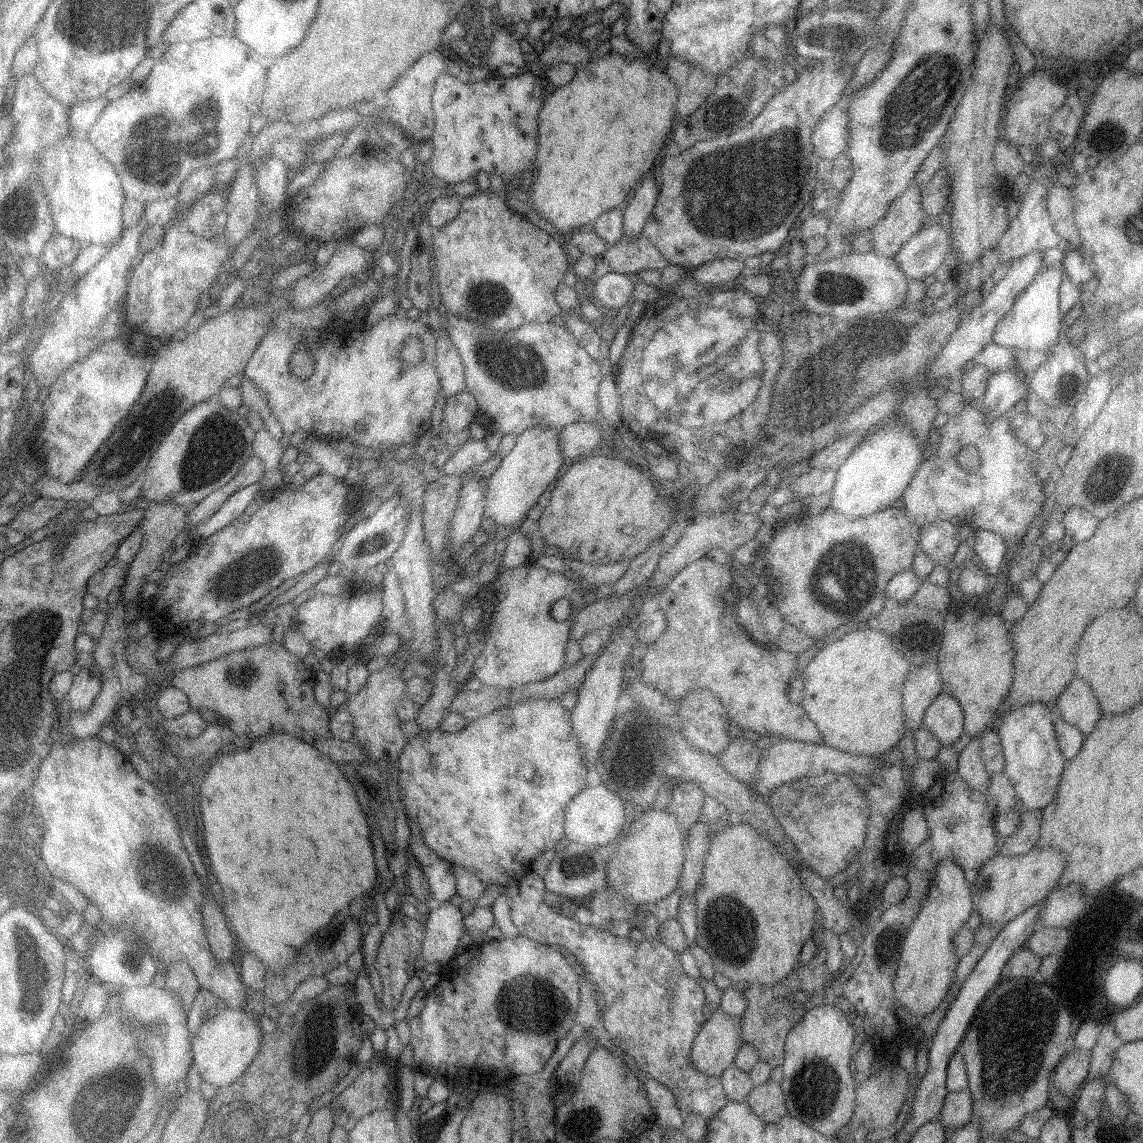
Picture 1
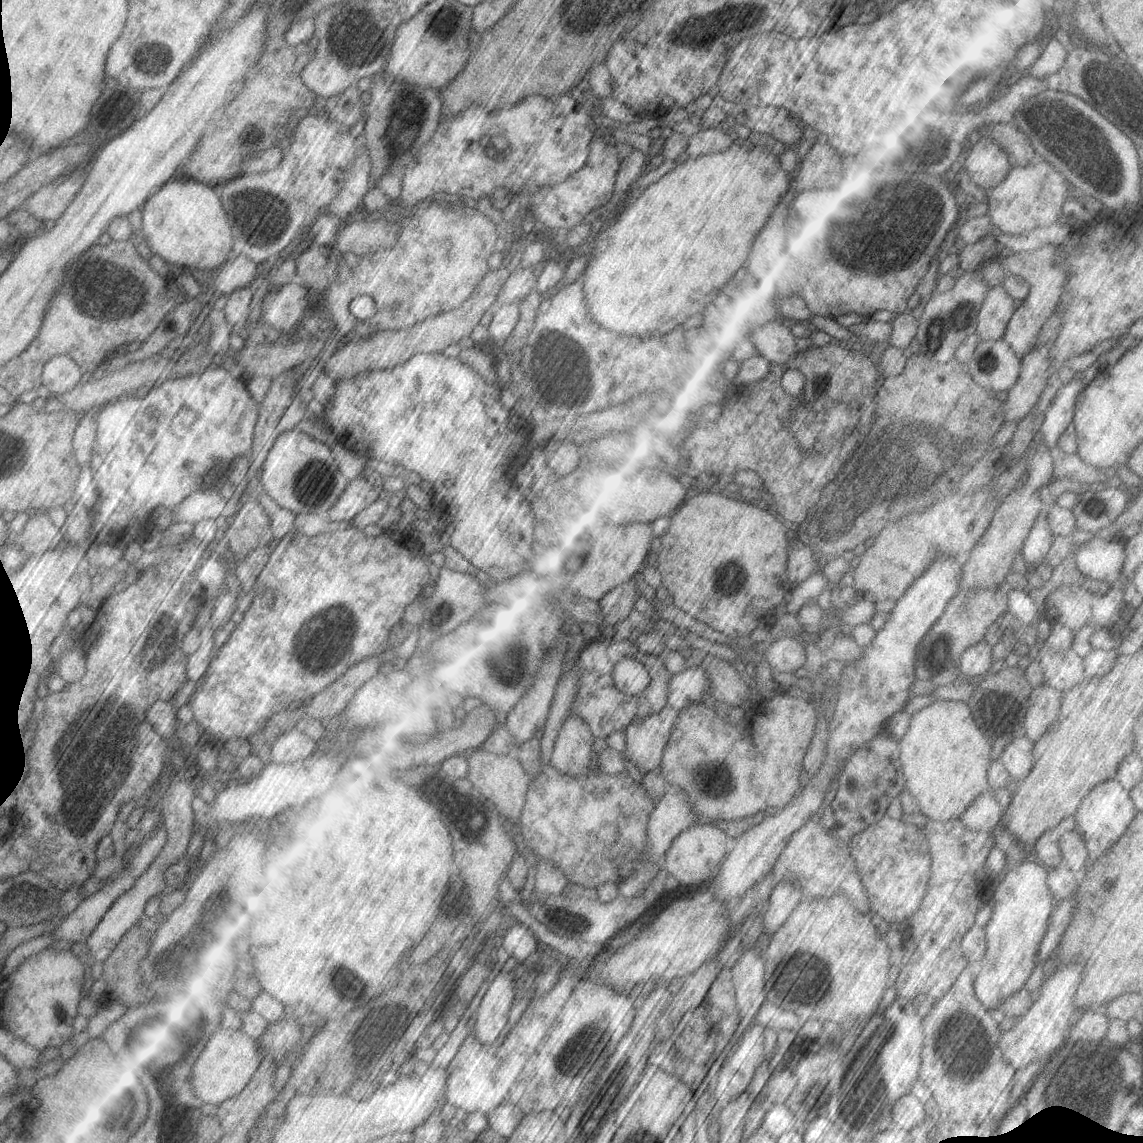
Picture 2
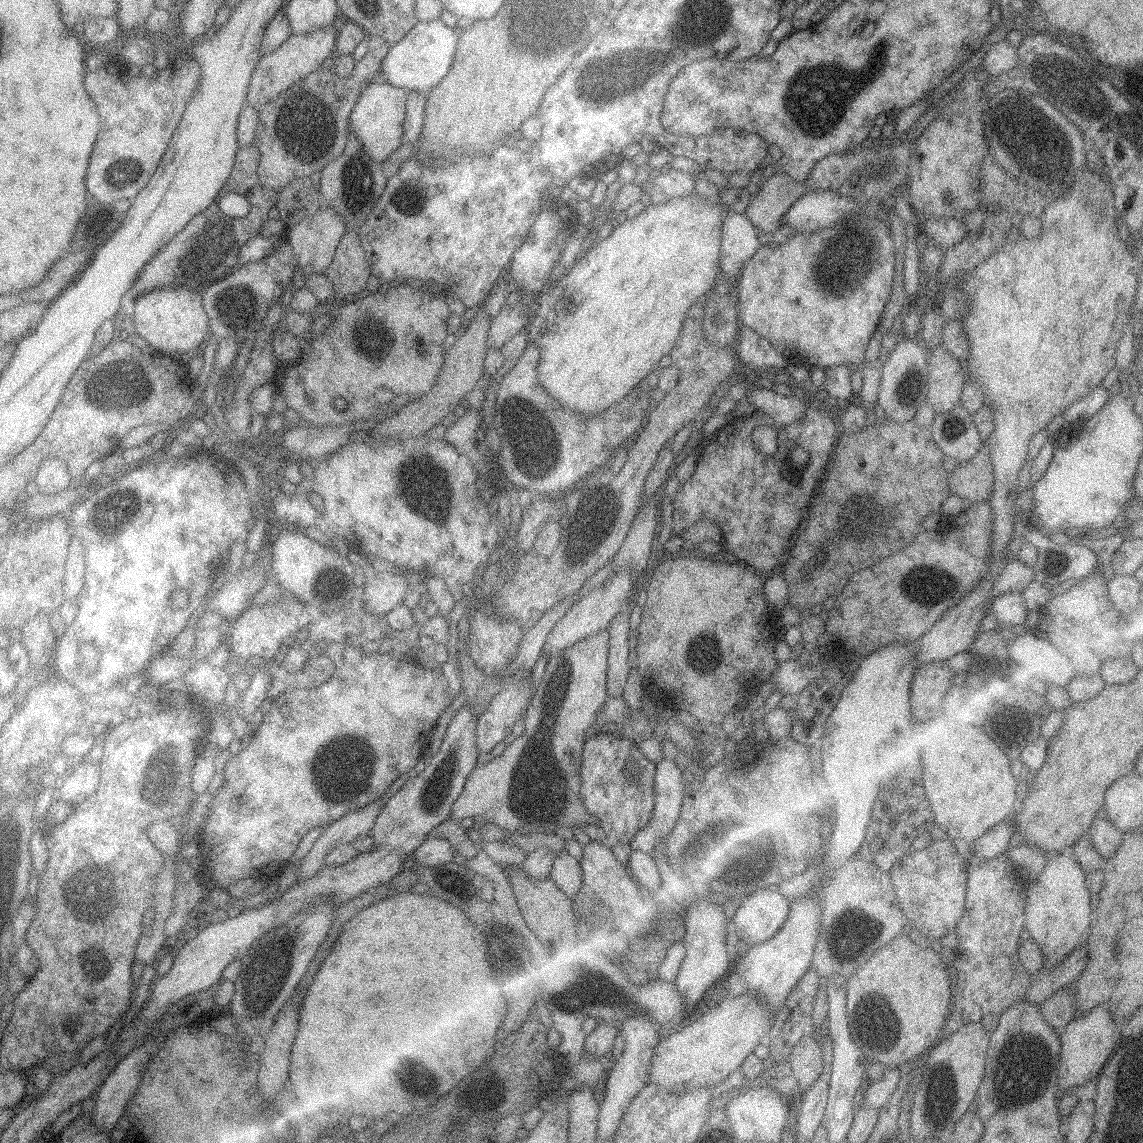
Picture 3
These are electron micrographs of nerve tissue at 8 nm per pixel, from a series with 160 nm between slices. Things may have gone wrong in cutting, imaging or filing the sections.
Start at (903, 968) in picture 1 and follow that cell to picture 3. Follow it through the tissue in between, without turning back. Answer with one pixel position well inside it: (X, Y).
(1059, 913)

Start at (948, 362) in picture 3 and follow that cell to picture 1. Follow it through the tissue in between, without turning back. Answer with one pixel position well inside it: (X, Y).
(905, 218)

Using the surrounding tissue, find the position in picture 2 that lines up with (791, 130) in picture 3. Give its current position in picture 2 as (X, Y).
(834, 116)

